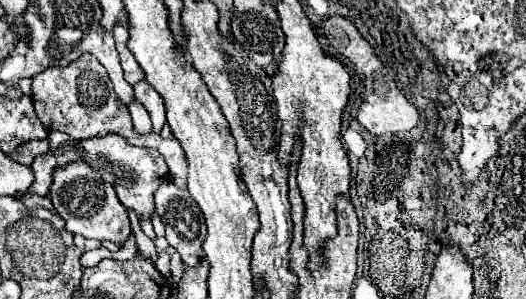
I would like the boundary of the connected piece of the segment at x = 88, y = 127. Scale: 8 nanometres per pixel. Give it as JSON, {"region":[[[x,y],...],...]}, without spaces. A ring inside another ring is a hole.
{"region":[[[83,53],[77,61],[65,67],[49,67],[47,71],[33,77],[31,99],[35,105],[37,119],[43,123],[47,131],[63,131],[75,141],[83,141],[89,137],[117,133],[127,139],[127,143],[137,147],[155,147],[169,165],[169,175],[177,187],[187,187],[187,163],[185,151],[177,143],[177,139],[161,139],[157,133],[149,133],[149,137],[141,137],[133,131],[131,117],[127,107],[117,99],[113,85],[105,73],[105,67],[91,55]]]}

